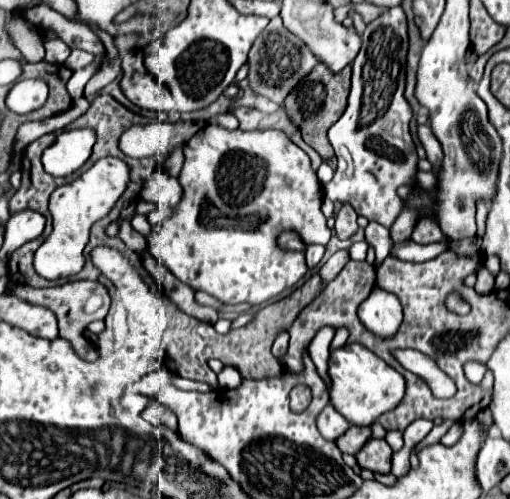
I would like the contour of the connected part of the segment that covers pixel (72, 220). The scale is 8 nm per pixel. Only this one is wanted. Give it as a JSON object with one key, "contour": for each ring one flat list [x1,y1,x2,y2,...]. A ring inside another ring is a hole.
{"contour":[[117,157,99,159,89,171,77,177,71,183,57,187,49,199,49,213,53,217,53,231,51,235,39,245,35,251,33,267,45,279,61,279,77,275,83,269,83,249,89,241,89,231,93,223,109,215,115,203,121,199,129,185,129,165]]}

